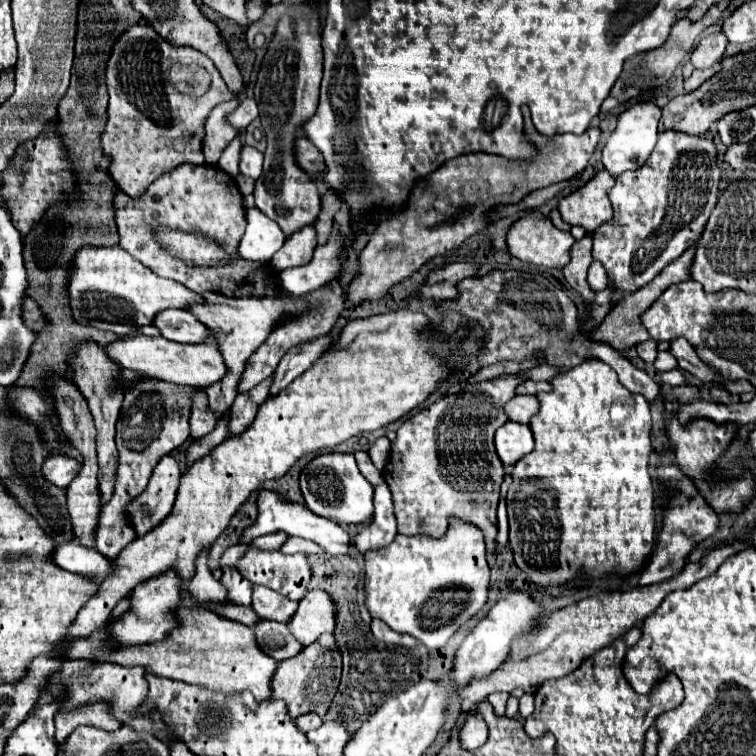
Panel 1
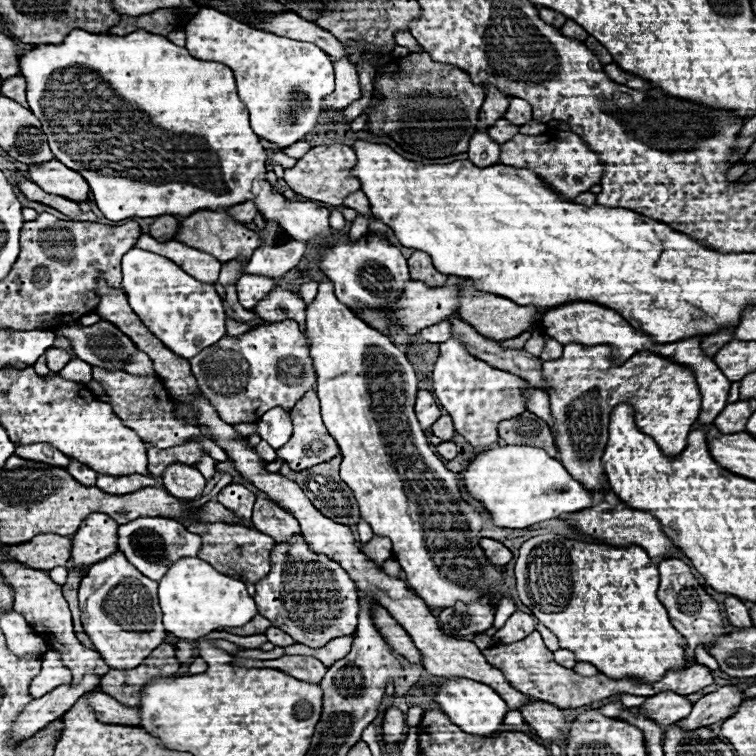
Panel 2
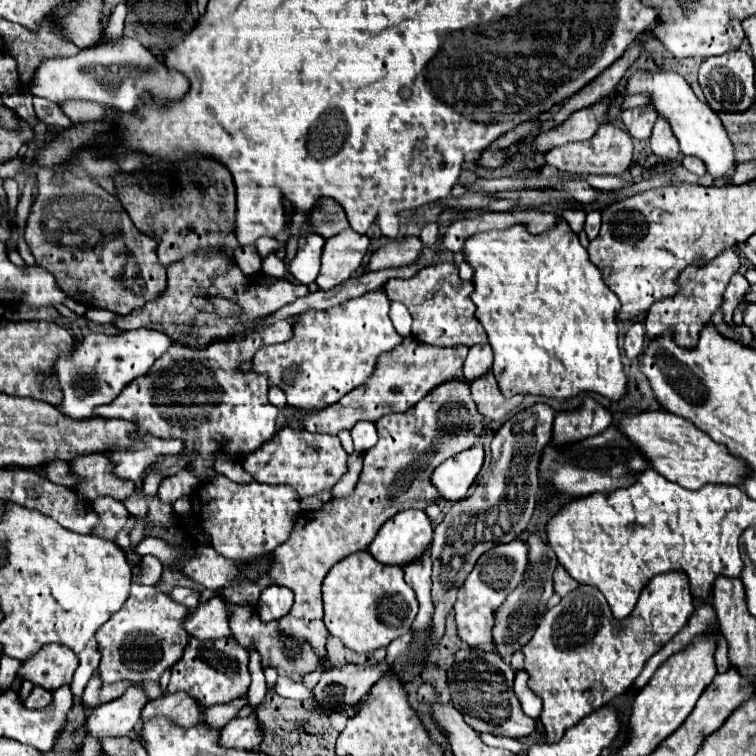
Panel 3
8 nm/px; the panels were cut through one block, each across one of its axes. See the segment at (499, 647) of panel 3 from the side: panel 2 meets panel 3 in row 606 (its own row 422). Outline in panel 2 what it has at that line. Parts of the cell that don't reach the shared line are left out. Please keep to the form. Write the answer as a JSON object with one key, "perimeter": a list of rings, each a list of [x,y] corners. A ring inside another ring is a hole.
{"perimeter":[[[528,410],[516,418],[500,422],[498,436],[502,438],[504,444],[536,446],[536,448],[544,448],[550,456],[556,456],[556,446],[554,446],[550,426]]]}

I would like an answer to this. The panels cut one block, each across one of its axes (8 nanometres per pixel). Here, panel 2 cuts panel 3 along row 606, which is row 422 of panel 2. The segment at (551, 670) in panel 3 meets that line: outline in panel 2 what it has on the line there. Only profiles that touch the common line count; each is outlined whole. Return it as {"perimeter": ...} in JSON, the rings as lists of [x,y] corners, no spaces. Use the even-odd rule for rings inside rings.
{"perimeter":[[[568,344],[560,360],[542,364],[542,378],[548,382],[560,460],[590,492],[604,492],[608,486],[602,456],[608,444],[610,414],[618,404],[626,402],[634,408],[636,426],[652,436],[666,456],[678,456],[686,448],[686,436],[700,412],[700,392],[692,372],[650,352],[634,354],[624,364],[612,366],[610,346]]]}

